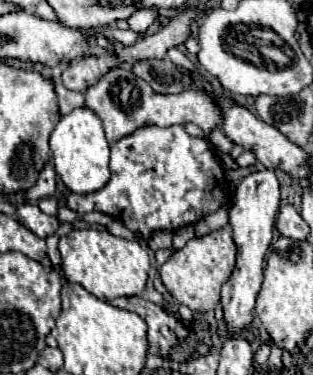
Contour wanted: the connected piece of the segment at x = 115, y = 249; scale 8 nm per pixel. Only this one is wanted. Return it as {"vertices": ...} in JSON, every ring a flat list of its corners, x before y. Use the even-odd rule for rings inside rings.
{"vertices":[[74,229,66,237,60,237,58,249,62,255,62,271,66,279,70,283,82,285,102,301,112,301,124,295,142,295,146,287,150,259,147,250,142,249,138,241,114,237,112,233,98,229]]}

